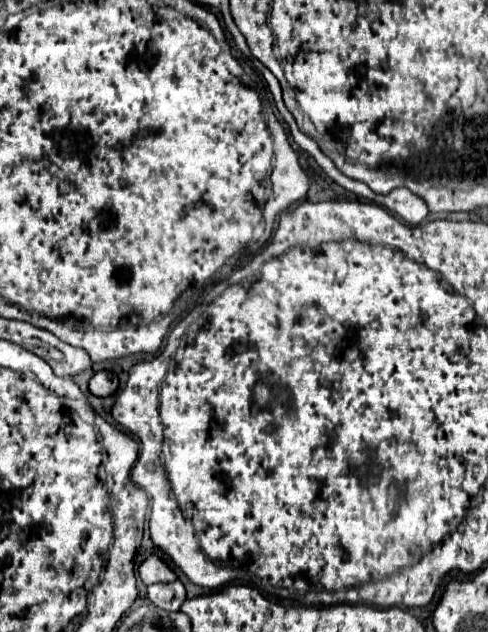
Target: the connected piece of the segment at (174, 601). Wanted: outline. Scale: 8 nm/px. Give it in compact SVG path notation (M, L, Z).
M175 580L175 582L169 582L169 584L151 584L147 590L149 590L147 598L155 606L159 606L167 612L177 612L187 598L185 586L181 584L181 580Z

